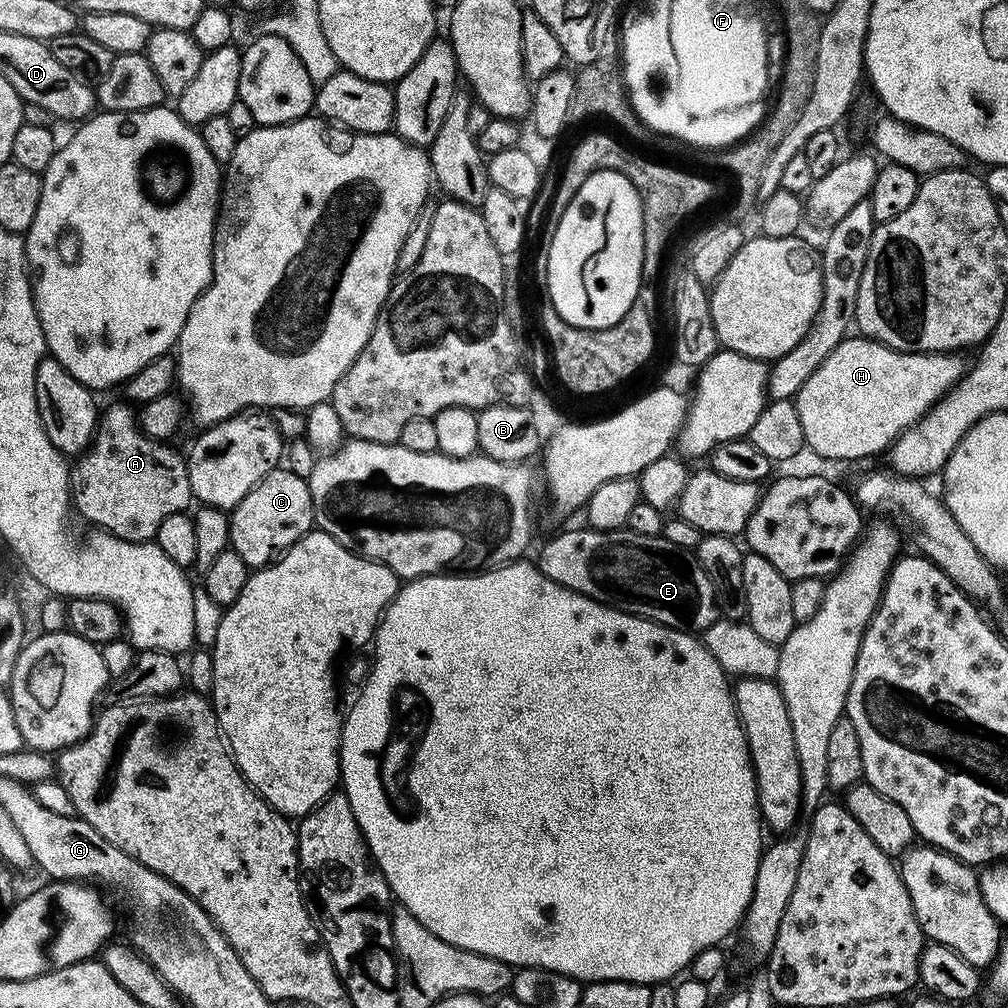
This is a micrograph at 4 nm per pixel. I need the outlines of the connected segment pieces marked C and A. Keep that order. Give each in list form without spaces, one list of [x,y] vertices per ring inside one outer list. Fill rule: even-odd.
[[[277,470],[266,474],[230,512],[230,548],[255,570],[271,564],[288,547],[314,528],[312,495],[307,479],[296,472]]]
[[[119,403],[101,411],[91,444],[71,469],[70,504],[97,529],[123,540],[152,542],[164,519],[193,503],[188,462],[167,443],[149,439],[141,431],[137,413],[127,403]]]

